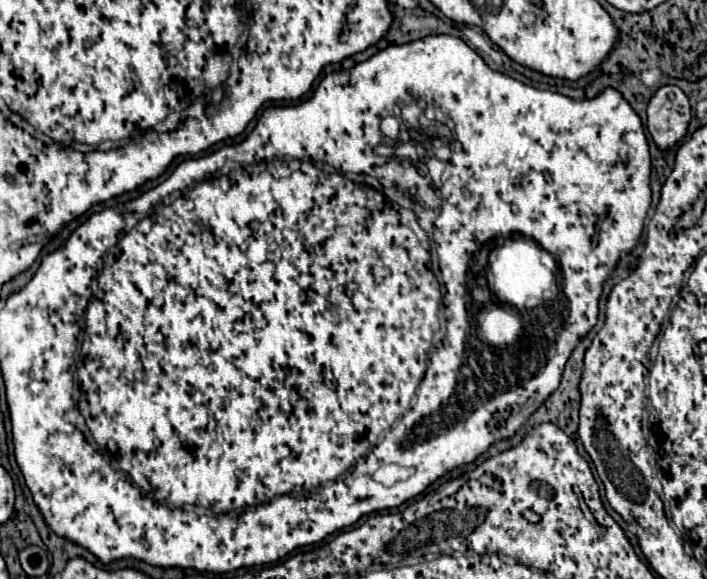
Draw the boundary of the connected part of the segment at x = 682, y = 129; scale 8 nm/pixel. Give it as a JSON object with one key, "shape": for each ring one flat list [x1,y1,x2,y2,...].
{"shape":[[662,86,648,104,648,130,658,150,666,152,680,142,690,126,690,102,678,86]]}

